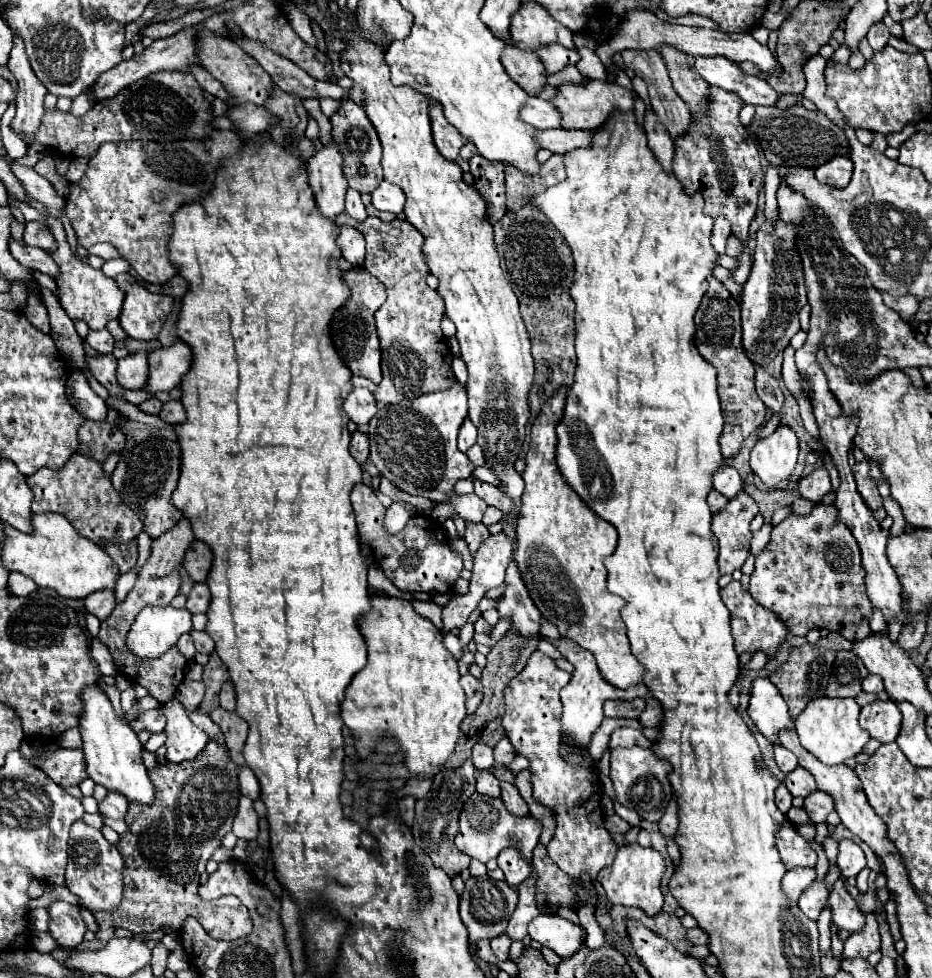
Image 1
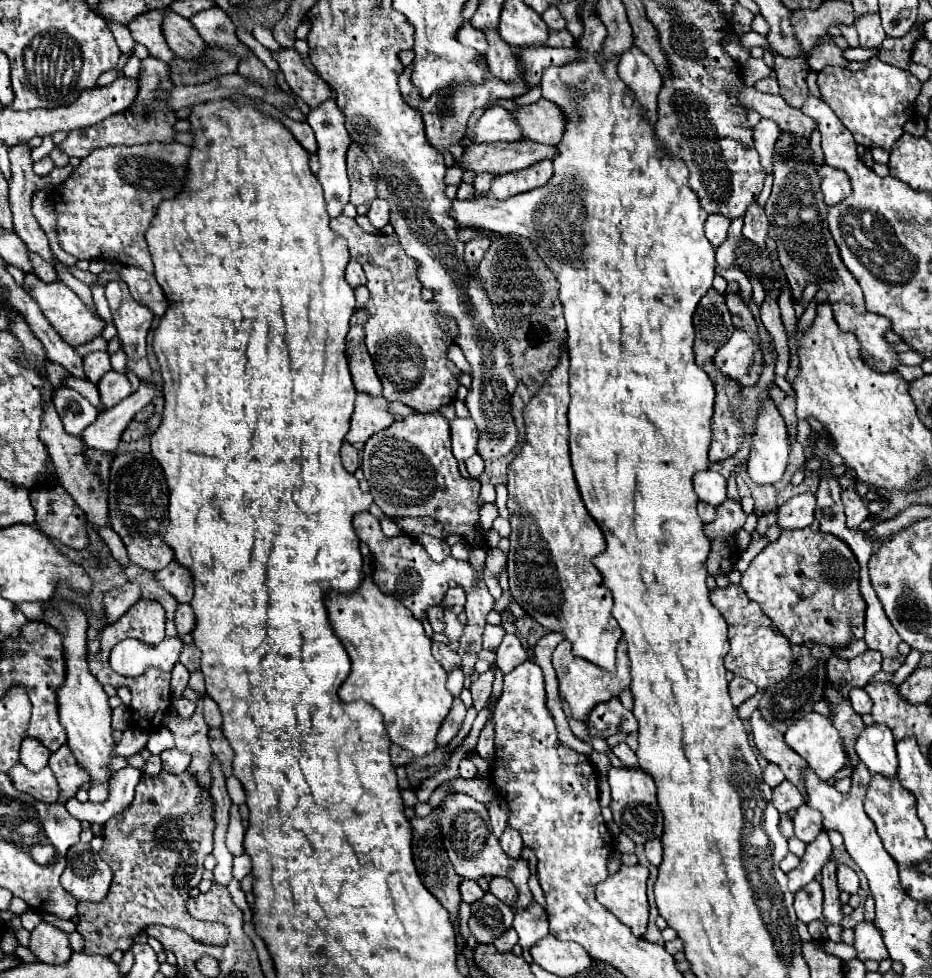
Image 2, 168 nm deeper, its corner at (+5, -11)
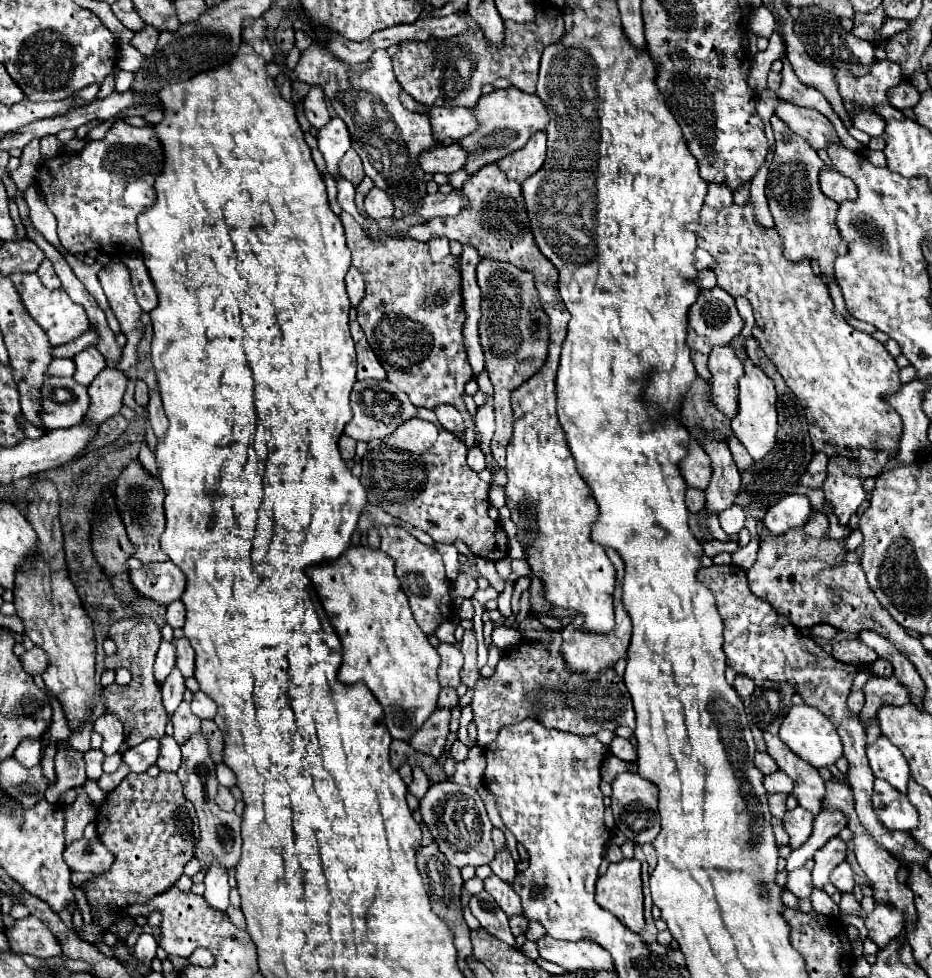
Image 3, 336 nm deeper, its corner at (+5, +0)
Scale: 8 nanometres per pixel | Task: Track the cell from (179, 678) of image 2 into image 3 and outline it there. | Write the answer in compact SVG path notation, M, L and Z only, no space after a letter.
M174 669L172 675L162 685L162 705L164 705L164 709L166 709L168 715L172 715L176 711L176 707L180 705L184 691L186 691L184 677L180 675L180 671Z

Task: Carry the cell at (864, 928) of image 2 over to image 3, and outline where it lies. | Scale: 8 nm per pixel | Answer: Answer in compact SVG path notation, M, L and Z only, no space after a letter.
M878 903L874 905L874 911L866 917L866 927L868 927L868 937L878 943L878 947L888 945L890 939L898 937L904 929L904 917L896 907L888 903Z

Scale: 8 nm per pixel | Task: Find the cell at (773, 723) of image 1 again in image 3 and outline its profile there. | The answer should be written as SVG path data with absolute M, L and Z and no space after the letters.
M764 733L768 755L776 761L778 769L790 775L794 781L792 795L796 797L798 805L810 811L814 817L822 811L824 803L824 779L818 775L818 769L810 763L804 763L798 755L794 755L778 737Z

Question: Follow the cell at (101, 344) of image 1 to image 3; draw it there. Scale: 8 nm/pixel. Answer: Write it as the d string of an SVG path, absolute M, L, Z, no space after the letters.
M86 347L82 353L78 353L74 357L74 365L76 365L76 373L74 373L74 381L88 387L94 377L106 367L104 357L100 355L100 351L96 351L96 347Z

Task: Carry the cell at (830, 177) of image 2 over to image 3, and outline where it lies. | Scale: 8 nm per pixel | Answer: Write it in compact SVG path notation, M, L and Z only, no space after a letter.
M824 167L820 173L820 189L826 197L834 199L836 203L854 201L856 193L858 193L856 185L848 177L844 177L836 169L828 169L828 167Z

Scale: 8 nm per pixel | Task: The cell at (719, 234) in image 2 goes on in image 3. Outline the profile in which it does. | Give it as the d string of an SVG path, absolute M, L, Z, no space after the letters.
M720 183L708 185L706 205L716 207L716 209L722 209L722 207L728 207L732 201L734 201L734 199L732 199L732 191L730 191L726 185L720 185Z

